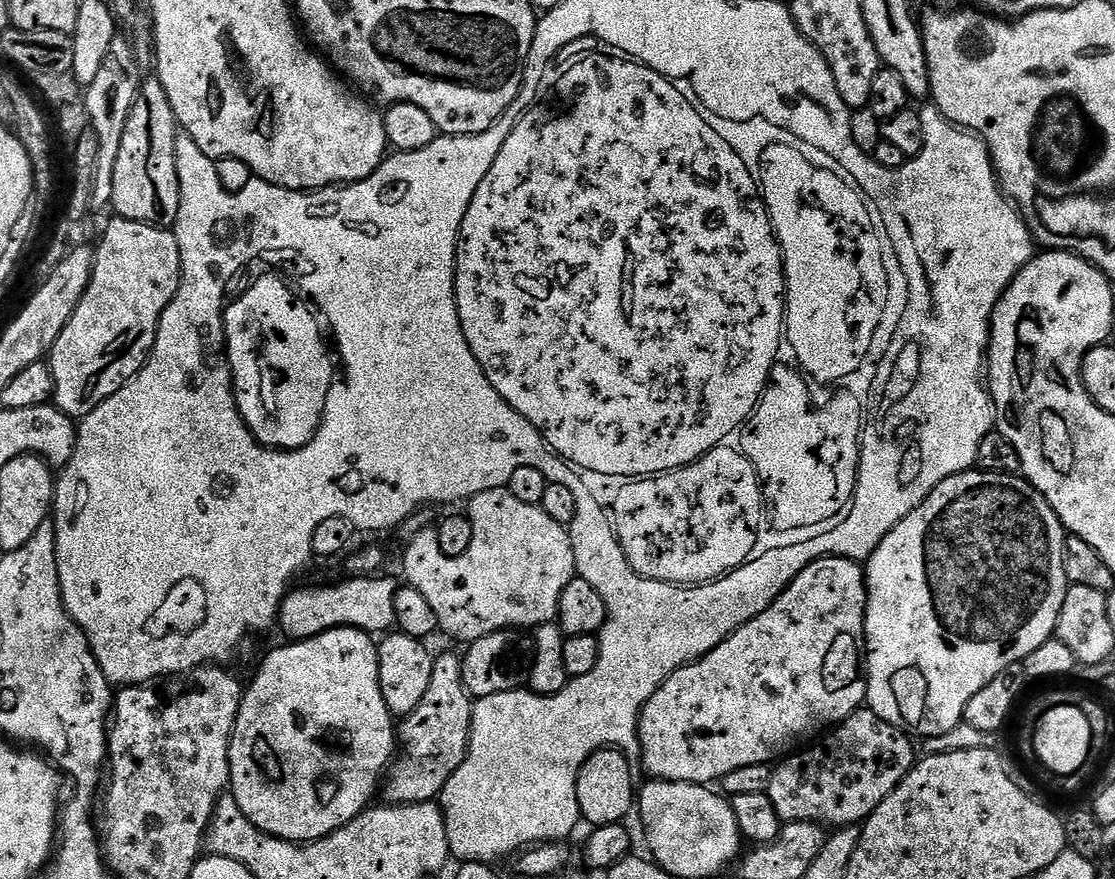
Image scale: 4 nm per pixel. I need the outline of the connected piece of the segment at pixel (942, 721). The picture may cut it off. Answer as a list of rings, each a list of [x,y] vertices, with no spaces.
[[[969,470],[962,474],[954,474],[946,478],[946,482],[938,482],[934,490],[874,550],[874,554],[866,561],[866,579],[868,582],[868,605],[864,611],[864,643],[866,645],[866,675],[868,678],[867,707],[872,709],[878,718],[903,728],[909,734],[920,738],[946,734],[954,730],[964,719],[966,702],[986,686],[1002,670],[1012,664],[1021,663],[1042,642],[1053,639],[1056,634],[1058,614],[1062,614],[1062,602],[1069,590],[1069,582],[1064,569],[1064,542],[1066,529],[1054,514],[1050,502],[1046,502],[1043,494],[1034,487],[1023,475],[1007,476],[993,472]]]

